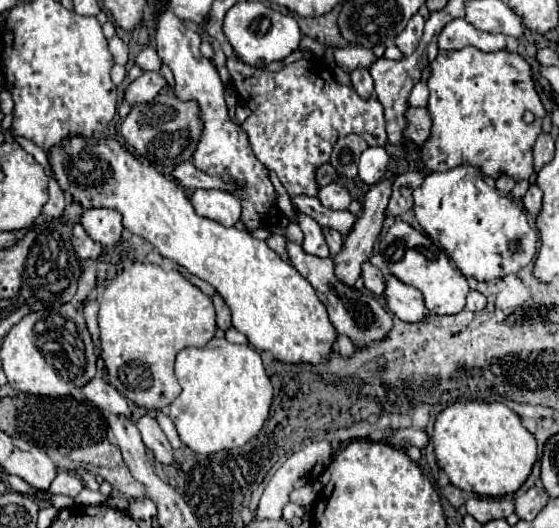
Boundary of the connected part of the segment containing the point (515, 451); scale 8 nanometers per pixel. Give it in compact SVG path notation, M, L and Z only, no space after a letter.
M455 402L441 410L435 418L433 428L433 446L439 468L447 474L449 482L461 490L475 492L479 496L507 496L519 490L527 480L535 460L537 460L537 442L533 434L521 424L521 418L501 402Z

